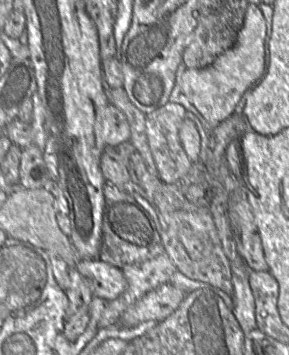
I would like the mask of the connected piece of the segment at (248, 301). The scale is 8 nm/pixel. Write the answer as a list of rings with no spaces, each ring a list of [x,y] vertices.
[[[242,257],[241,259],[245,267],[244,280],[239,280],[237,277],[234,278],[232,282],[234,291],[231,297],[234,301],[232,312],[239,322],[242,330],[246,334],[249,331],[257,328],[257,326],[254,315],[254,297],[249,284],[250,270]]]

